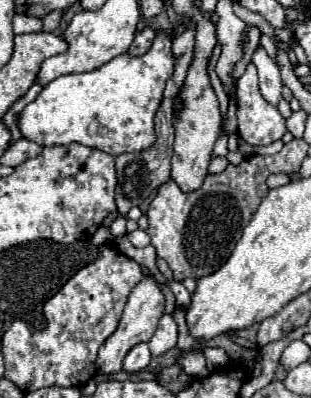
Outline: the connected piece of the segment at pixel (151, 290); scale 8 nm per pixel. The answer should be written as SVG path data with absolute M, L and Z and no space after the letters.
M149 276L149 278L143 278L135 288L133 292L129 294L129 300L125 304L125 310L123 310L123 316L119 320L119 326L117 330L101 344L99 348L99 354L97 354L97 370L101 370L101 374L117 374L121 368L123 368L123 360L127 356L127 352L139 344L139 342L149 342L155 328L157 328L157 322L159 318L163 316L163 306L165 306L165 298L161 294L161 290L157 288L155 280Z

